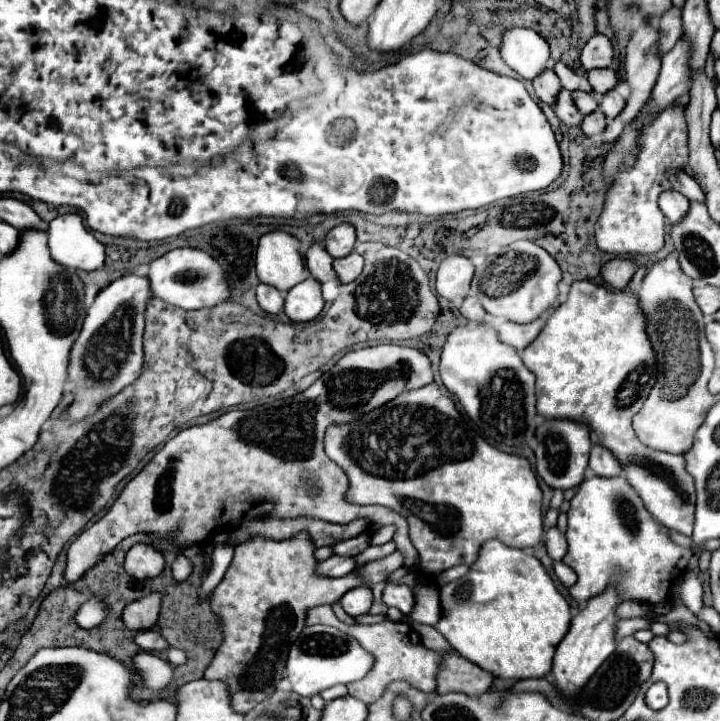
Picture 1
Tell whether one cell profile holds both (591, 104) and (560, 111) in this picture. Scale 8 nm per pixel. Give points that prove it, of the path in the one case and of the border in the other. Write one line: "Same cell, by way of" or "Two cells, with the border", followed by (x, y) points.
Two cells, with the border (571, 92), (573, 101), (576, 103), (577, 109), (584, 116)

